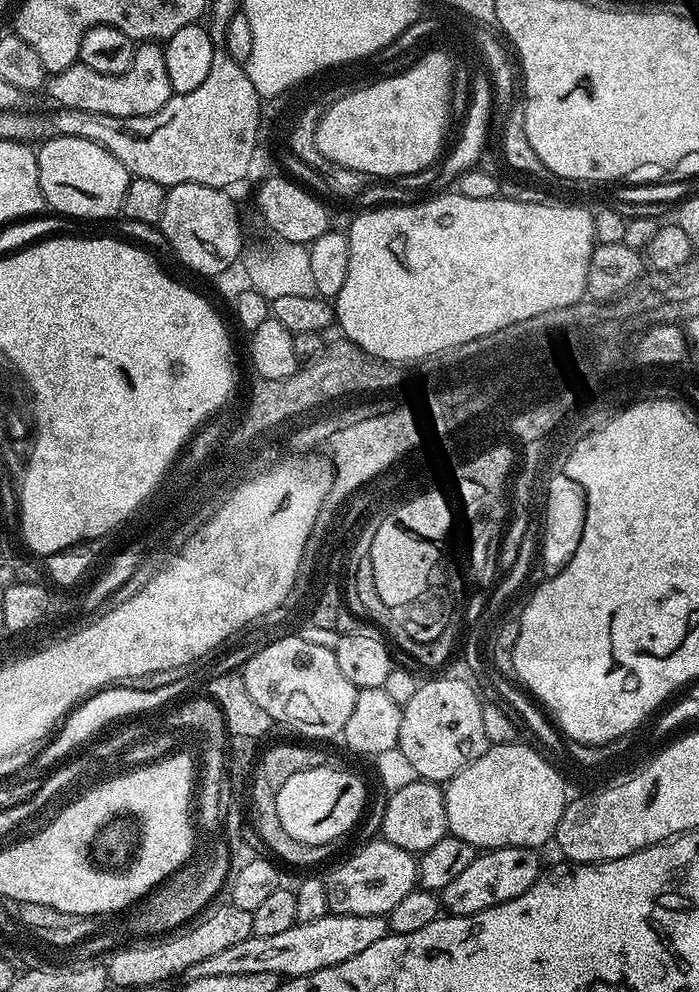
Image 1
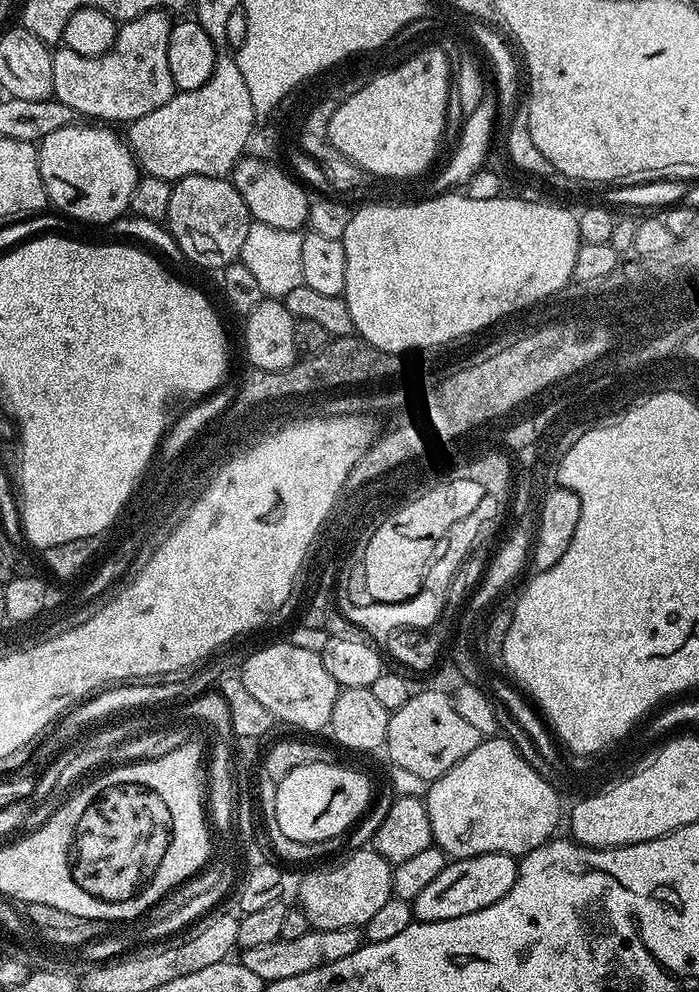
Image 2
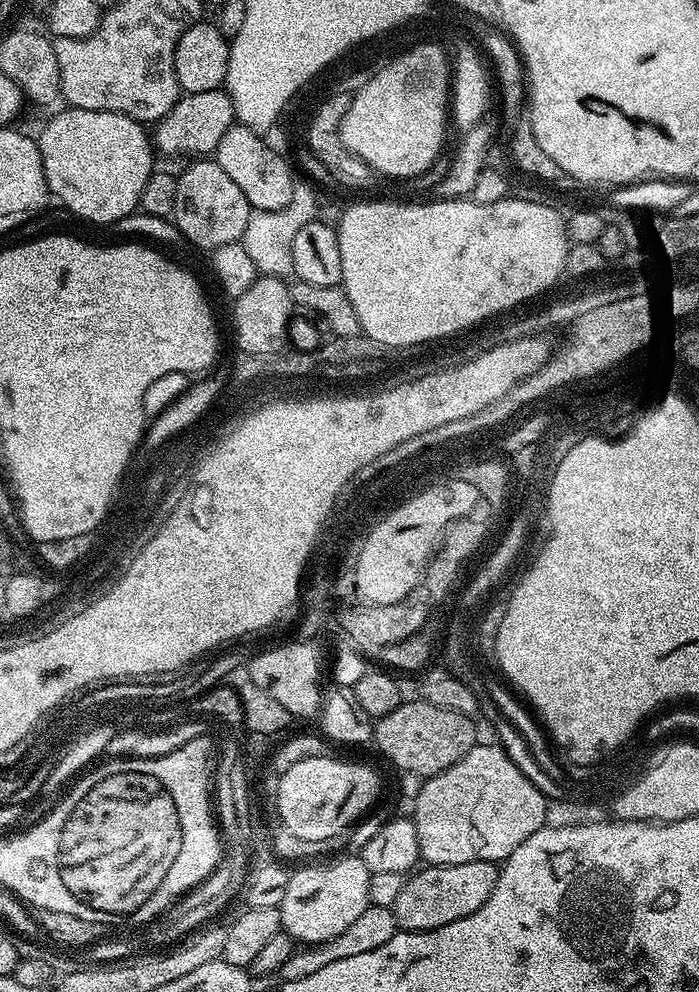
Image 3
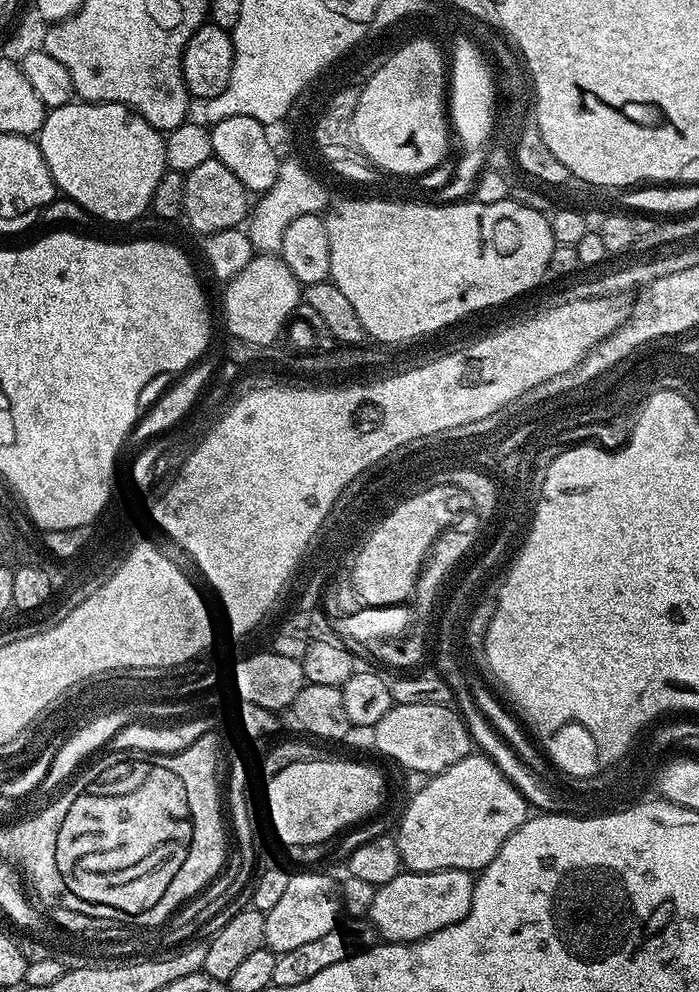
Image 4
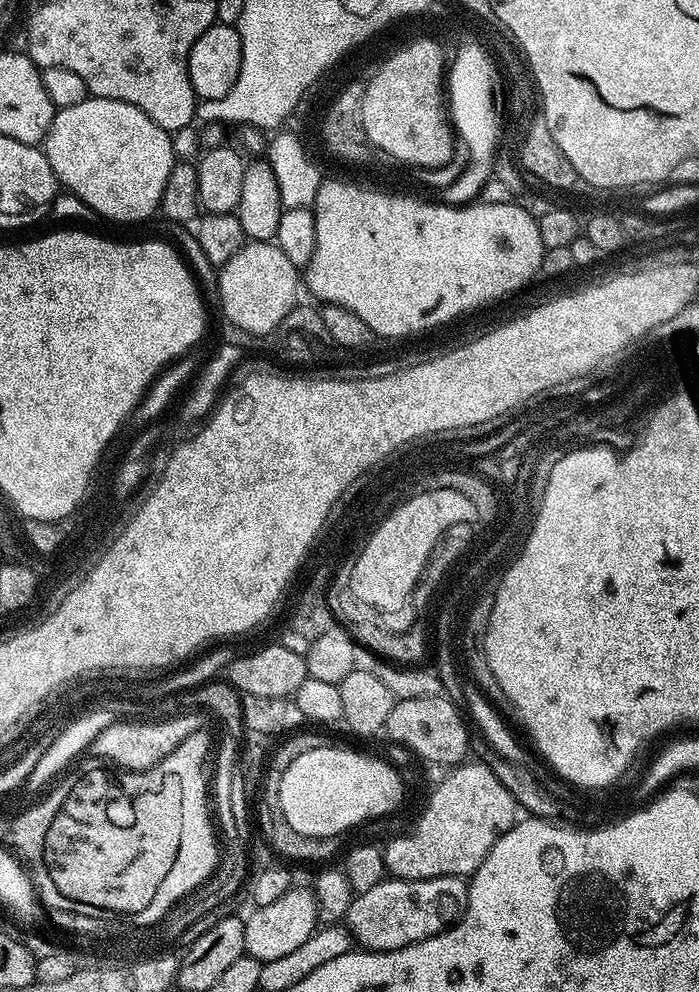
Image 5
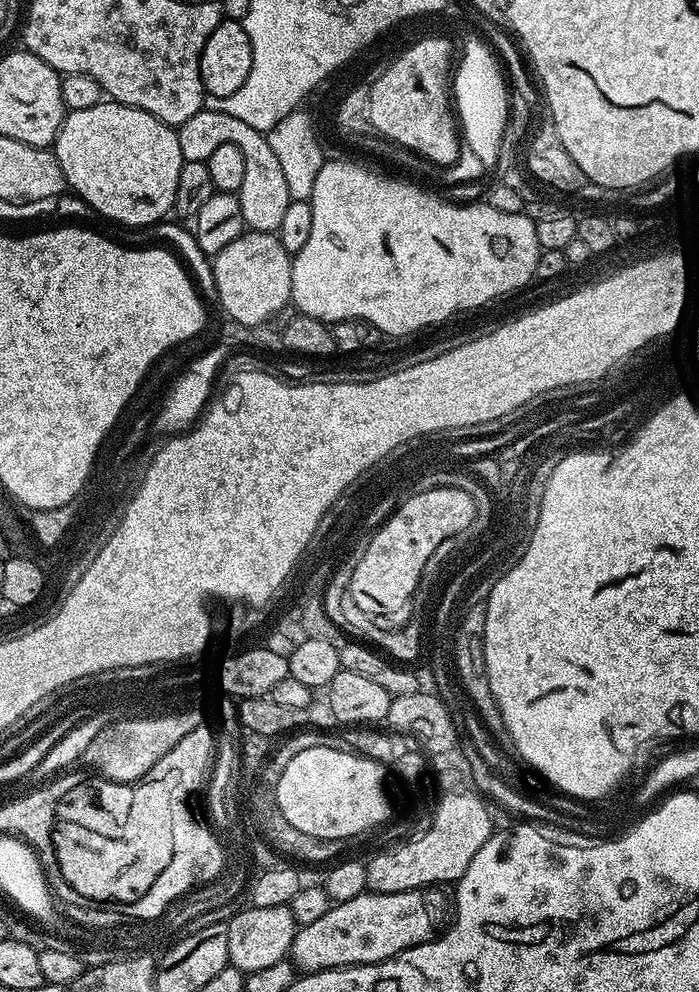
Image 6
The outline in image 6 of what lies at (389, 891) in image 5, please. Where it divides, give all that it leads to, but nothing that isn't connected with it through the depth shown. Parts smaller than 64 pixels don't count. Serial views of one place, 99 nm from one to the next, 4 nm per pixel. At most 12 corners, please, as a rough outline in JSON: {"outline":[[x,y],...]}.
{"outline":[[365,890],[296,929],[301,973],[380,964],[437,935],[423,891]]}

